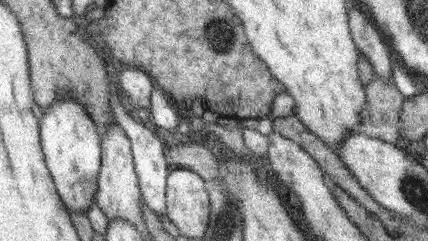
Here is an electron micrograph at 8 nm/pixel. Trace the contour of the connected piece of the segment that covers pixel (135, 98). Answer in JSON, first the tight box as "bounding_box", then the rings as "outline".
{"bounding_box":[119,66,157,110],"outline":[[[125,66],[125,70],[119,72],[119,84],[121,84],[123,96],[135,106],[147,108],[147,110],[153,106],[151,96],[153,96],[153,90],[157,88],[157,82],[149,72]]]}

